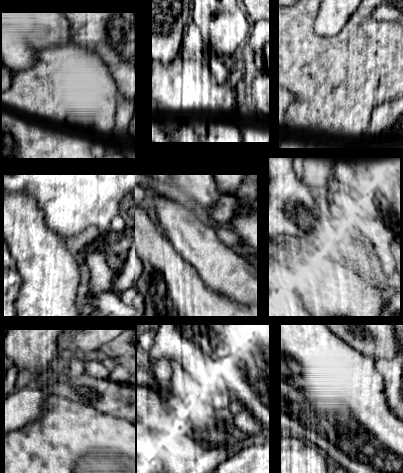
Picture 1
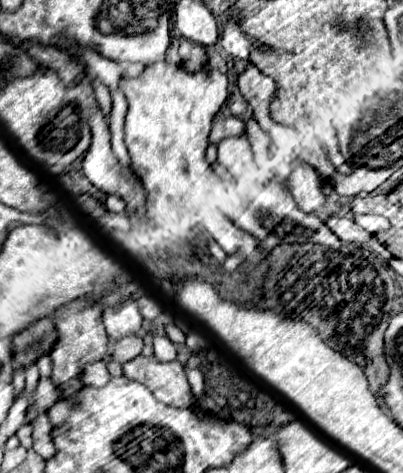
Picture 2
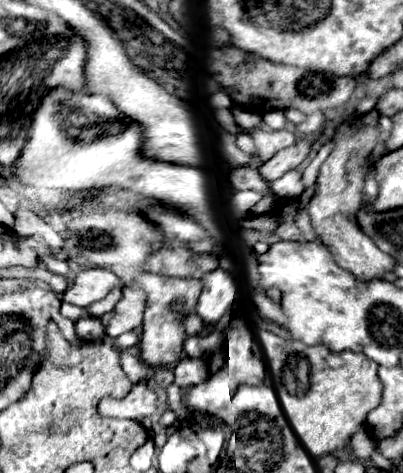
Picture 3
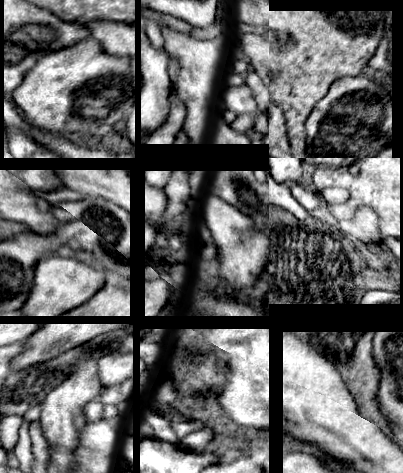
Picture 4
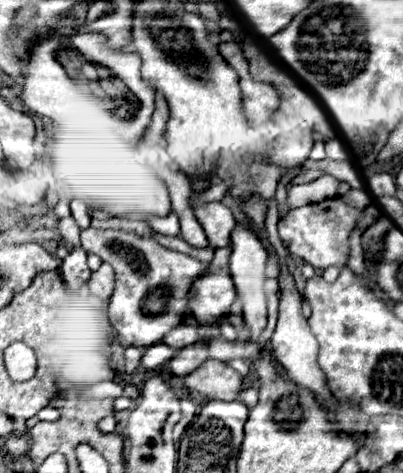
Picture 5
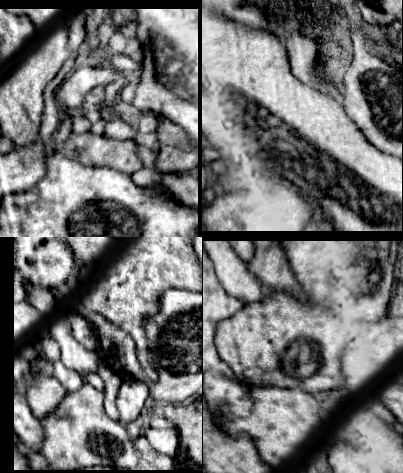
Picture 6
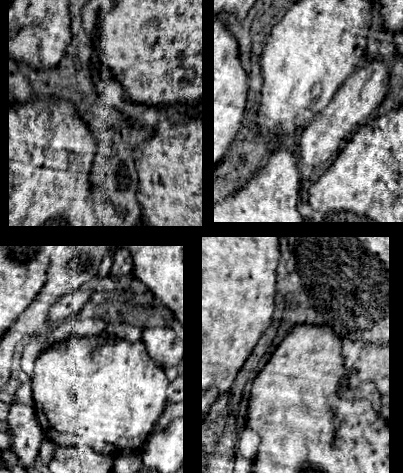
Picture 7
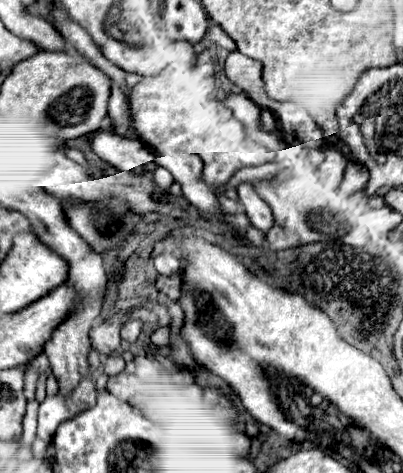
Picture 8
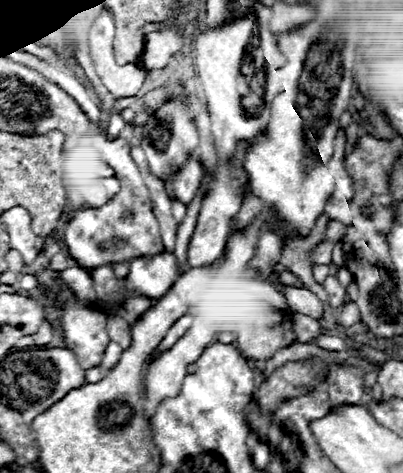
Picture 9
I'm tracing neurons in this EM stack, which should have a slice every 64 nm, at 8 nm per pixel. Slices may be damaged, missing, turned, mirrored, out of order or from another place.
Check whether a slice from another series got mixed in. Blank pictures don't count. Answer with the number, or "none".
7

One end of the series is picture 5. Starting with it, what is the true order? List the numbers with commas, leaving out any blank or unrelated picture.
5, 9, 3, 1, 6, 8, 2, 4

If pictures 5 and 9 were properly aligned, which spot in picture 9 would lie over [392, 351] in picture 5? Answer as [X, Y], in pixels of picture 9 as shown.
[222, 461]

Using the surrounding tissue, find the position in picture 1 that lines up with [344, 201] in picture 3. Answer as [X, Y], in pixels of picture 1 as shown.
[32, 288]

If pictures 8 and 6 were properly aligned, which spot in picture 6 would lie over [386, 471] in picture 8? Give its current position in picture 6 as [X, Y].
[355, 205]

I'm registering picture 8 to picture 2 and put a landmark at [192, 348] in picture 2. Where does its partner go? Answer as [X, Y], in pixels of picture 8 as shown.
[176, 370]

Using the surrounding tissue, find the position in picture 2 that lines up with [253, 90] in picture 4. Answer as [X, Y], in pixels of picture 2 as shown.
[251, 136]

